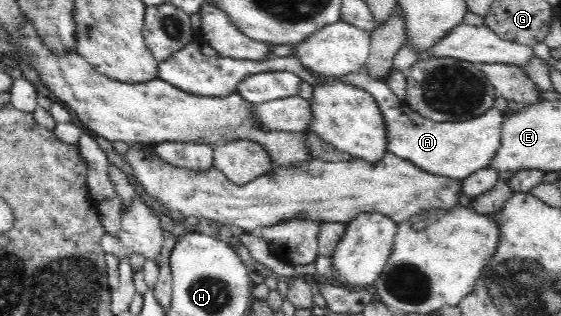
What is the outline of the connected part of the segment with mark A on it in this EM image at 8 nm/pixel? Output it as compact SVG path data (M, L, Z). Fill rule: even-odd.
M353 72L353 74L347 74L347 76L331 76L329 79L334 79L335 77L341 77L343 81L353 83L353 85L365 89L373 95L386 124L386 152L390 152L403 160L411 161L417 168L429 174L461 181L472 172L485 168L499 148L501 125L504 116L502 115L503 112L498 109L491 108L491 110L487 110L487 114L463 122L437 122L415 112L407 105L407 102L403 102L396 97L396 94L388 87L385 81L379 81L377 78L367 76L365 72Z

